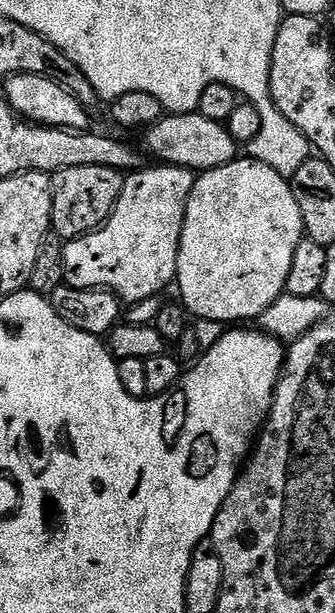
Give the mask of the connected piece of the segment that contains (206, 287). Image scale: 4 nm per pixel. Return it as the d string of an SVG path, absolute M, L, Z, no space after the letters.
M239 156L220 168L201 171L188 196L178 245L176 287L182 293L181 305L195 319L207 318L223 324L242 324L245 318L258 320L284 293L292 255L303 237L300 204L292 196L287 175L268 168L268 164L260 164L253 156Z

